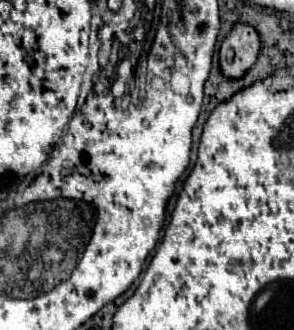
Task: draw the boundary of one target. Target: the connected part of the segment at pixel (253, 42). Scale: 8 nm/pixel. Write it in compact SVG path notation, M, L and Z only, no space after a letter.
M234 24L220 46L220 70L226 78L240 78L258 58L260 36L250 24Z

